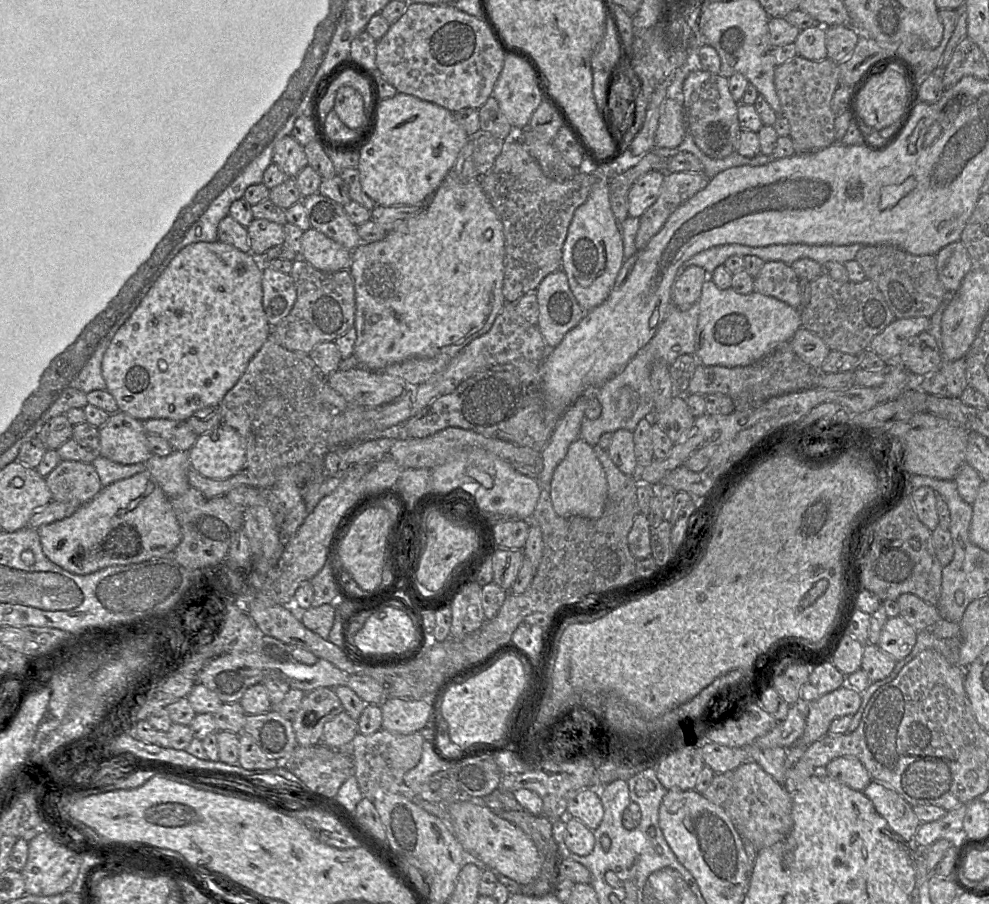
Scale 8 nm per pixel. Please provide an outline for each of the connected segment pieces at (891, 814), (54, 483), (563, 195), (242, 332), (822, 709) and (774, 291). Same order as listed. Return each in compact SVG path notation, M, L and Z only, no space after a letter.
M871 781L863 793L871 800L876 811L887 821L891 829L906 842L913 842L922 824L913 806L893 789Z
M62 460L46 477L52 499L80 507L103 488L92 463Z
M519 130L505 141L504 147L492 168L480 177L481 187L499 216L504 229L504 284L503 295L506 303L515 303L528 292L535 292L543 278L562 264L562 247L567 236L574 211L583 204L593 185L593 175L579 171L570 179L558 182L547 177L536 159L519 139Z
M196 242L180 250L104 353L102 375L119 411L140 421L187 421L201 409L218 407L272 332L263 308L262 274L259 258L227 243Z
M845 684L808 704L806 726L794 747L808 747L829 733L831 722L838 717L853 716L862 702L861 693Z
M782 261L765 262L754 278L754 291L779 299L795 309L801 308L799 277L791 265Z

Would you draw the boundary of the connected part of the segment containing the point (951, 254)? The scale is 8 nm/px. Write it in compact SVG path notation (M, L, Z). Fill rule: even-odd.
M959 240L948 244L936 255L938 277L946 291L957 291L963 278L971 271L971 257Z

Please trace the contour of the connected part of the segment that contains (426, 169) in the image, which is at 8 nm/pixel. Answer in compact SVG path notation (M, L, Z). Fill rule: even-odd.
M398 92L380 104L375 133L360 152L357 169L362 190L376 205L383 207L414 206L428 201L452 170L460 150L470 139L455 120L453 112L415 96Z

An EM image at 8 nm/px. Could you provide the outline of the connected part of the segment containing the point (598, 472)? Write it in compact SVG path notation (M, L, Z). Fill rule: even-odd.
M581 438L569 445L565 458L554 470L549 492L553 508L559 516L598 519L602 515L607 500L608 484L604 469L591 445Z

